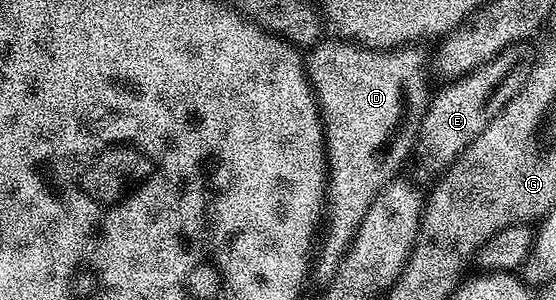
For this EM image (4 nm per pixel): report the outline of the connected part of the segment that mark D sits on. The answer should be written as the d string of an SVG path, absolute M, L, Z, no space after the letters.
M341 37L323 38L305 56L306 76L314 90L314 100L318 102L318 112L322 118L322 134L326 140L326 201L324 204L324 230L316 247L316 258L312 271L322 281L334 278L343 257L350 249L354 235L368 213L368 205L399 174L398 171L411 158L418 138L418 127L426 104L432 98L432 91L426 86L432 80L432 59L422 45L396 47L389 51L376 51L373 47L361 47Z

